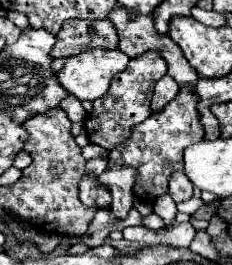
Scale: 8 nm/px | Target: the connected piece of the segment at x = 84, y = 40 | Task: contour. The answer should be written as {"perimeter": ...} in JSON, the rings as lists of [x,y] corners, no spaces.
{"perimeter":[[[68,19],[56,37],[58,37],[58,41],[52,49],[52,57],[74,57],[74,55],[80,55],[80,53],[92,51],[92,49],[118,49],[118,33],[116,33],[114,25],[106,19],[96,19],[96,21]]]}

